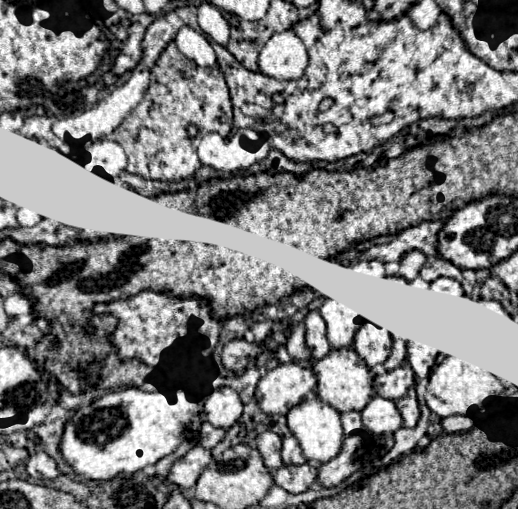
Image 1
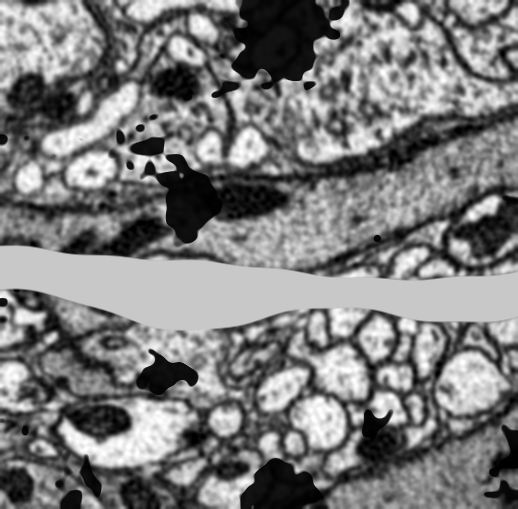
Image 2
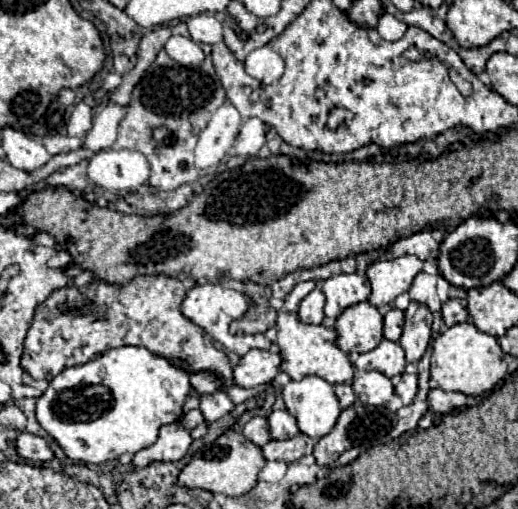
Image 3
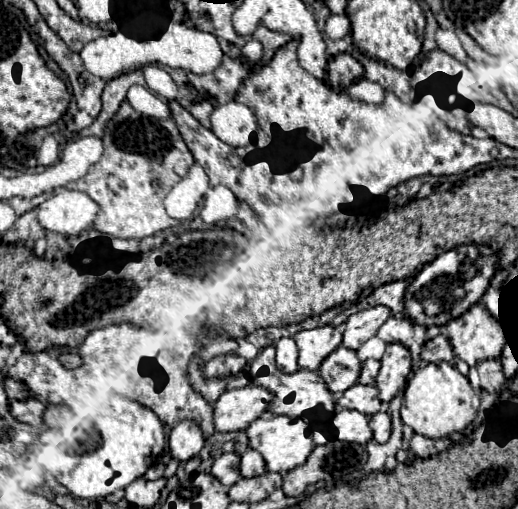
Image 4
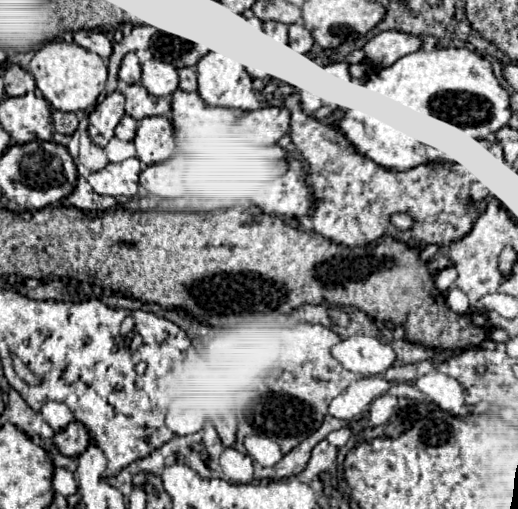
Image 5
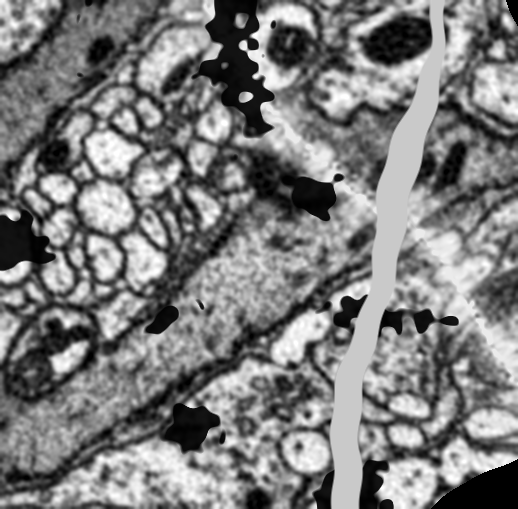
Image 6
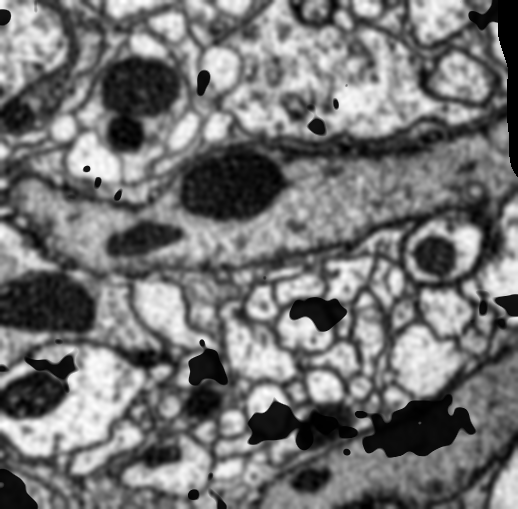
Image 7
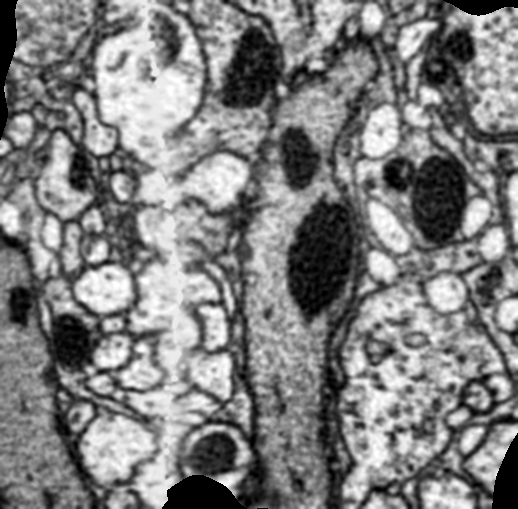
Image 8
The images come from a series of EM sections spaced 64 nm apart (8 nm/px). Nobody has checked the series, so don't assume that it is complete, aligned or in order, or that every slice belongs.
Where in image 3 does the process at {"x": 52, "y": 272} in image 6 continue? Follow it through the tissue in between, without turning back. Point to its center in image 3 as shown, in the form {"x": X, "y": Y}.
{"x": 417, "y": 334}

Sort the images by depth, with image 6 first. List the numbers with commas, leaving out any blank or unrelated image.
6, 1, 2, 4, 5, 3, 8, 7

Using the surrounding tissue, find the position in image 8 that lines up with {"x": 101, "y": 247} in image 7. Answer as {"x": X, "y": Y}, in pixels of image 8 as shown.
{"x": 299, "y": 130}

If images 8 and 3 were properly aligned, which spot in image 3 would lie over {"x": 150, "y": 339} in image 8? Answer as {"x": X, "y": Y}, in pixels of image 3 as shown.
{"x": 348, "y": 359}

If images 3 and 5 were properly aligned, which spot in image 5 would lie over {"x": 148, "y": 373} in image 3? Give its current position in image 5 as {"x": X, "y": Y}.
{"x": 381, "y": 145}

